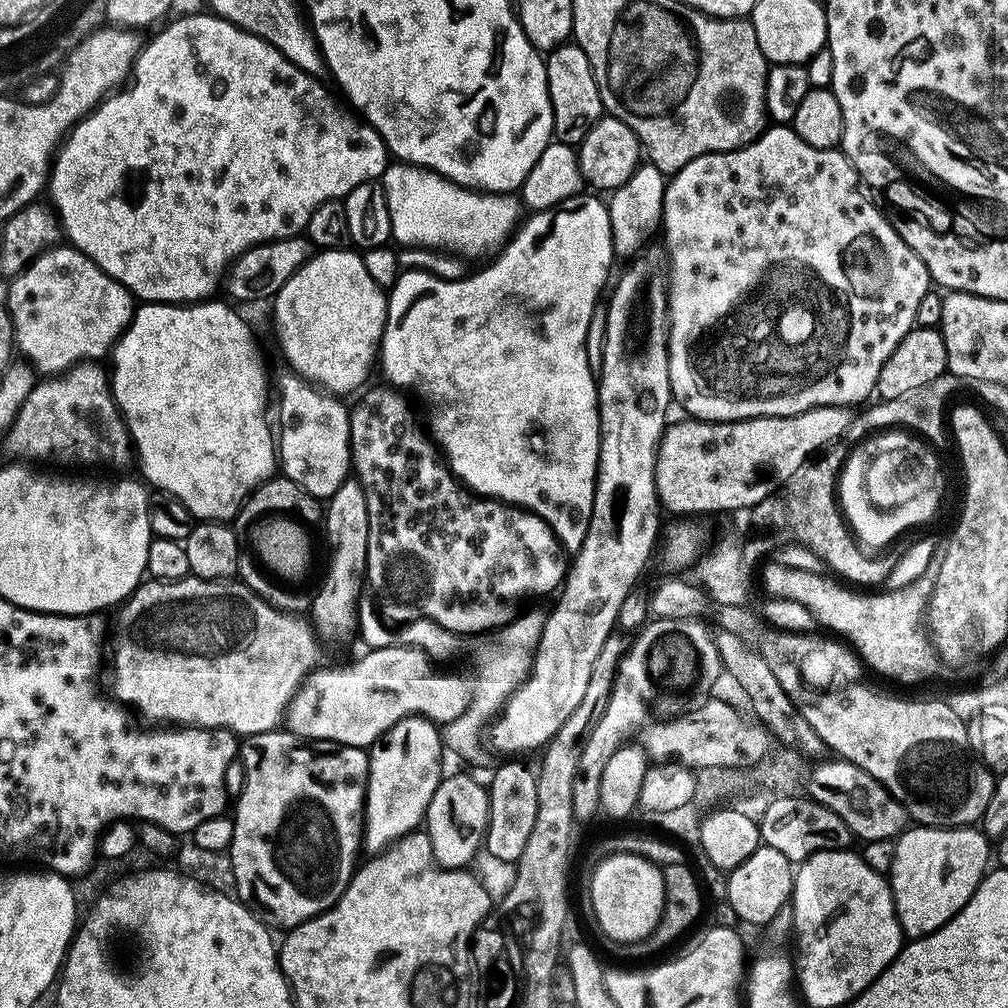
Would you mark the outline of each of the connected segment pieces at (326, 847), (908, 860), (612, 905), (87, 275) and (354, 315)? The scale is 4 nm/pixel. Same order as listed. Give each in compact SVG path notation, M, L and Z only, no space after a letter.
M287 730L259 732L256 736L247 737L239 745L238 760L243 765L245 773L244 788L235 801L235 804L237 803L236 812L234 811L232 816L234 838L232 839L230 855L234 866L234 878L236 879L234 892L243 903L255 911L261 920L272 926L281 924L284 930L291 930L297 924L306 922L311 916L316 916L319 912L325 912L328 908L332 908L338 902L338 898L342 898L346 886L352 880L353 872L358 867L356 855L361 855L362 852L364 801L368 795L368 758L369 753L363 748L335 744L329 740L313 740L309 742Z
M912 826L900 833L890 873L896 917L905 937L925 936L938 930L978 890L990 865L990 840L976 826L962 828L926 828Z
M616 852L605 857L593 871L591 890L596 915L595 927L601 928L609 941L632 944L635 940L645 940L658 926L664 909L664 873L660 865L647 858L630 852Z
M48 247L35 256L20 275L11 277L8 288L6 307L12 319L15 351L40 374L63 374L76 365L99 361L99 356L107 357L112 345L127 330L134 311L134 297L123 284L110 278L78 249L60 247Z
M330 248L317 251L290 277L286 286L282 286L282 290L276 293L274 303L276 305L273 306L272 312L276 315L276 334L280 338L280 348L284 351L285 358L288 359L287 367L291 371L298 376L303 376L306 380L311 380L313 384L333 394L345 394L344 392L352 392L355 388L360 387L360 389L363 389L369 383L369 381L367 382L368 375L371 374L372 368L374 372L374 365L377 363L380 351L380 339L384 337L388 298L385 289L379 288L374 282L374 278L370 278L370 274L366 274L364 257L359 251L349 250L348 248Z

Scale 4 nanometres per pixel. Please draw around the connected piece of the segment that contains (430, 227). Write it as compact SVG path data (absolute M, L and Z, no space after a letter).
M389 163L384 169L382 183L395 243L429 244L432 248L457 248L460 252L495 253L513 235L521 219L522 204L515 195L464 188L445 176L414 164Z

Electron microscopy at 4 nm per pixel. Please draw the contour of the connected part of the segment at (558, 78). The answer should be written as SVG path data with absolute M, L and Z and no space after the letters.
M565 42L559 48L552 49L546 56L546 78L554 114L553 137L563 144L578 146L588 131L600 121L600 117L605 115L598 82L584 49L575 42Z

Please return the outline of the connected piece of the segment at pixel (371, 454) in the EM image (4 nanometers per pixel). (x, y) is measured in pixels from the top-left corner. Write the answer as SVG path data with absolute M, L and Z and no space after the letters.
M369 387L363 393L365 396L356 405L353 403L350 408L352 468L360 484L364 487L366 510L370 514L366 580L370 588L373 588L380 595L381 601L379 600L379 603L382 605L383 615L389 621L400 619L400 621L403 621L405 619L404 608L412 608L411 615L413 617L433 620L438 626L442 626L446 630L455 632L464 638L467 638L471 632L488 634L495 629L500 629L504 625L511 624L514 619L511 600L518 600L522 596L538 596L542 592L554 591L553 593L555 593L563 585L564 578L567 576L570 567L570 560L565 553L564 547L561 546L559 538L552 532L552 527L540 516L536 516L533 512L525 512L523 508L505 504L503 500L477 496L469 489L463 487L460 481L442 463L441 457L438 455L433 441L426 435L425 429L421 425L421 429L416 425L416 420L412 417L412 412L408 409L407 402L403 400L405 397L391 387L383 387Z

